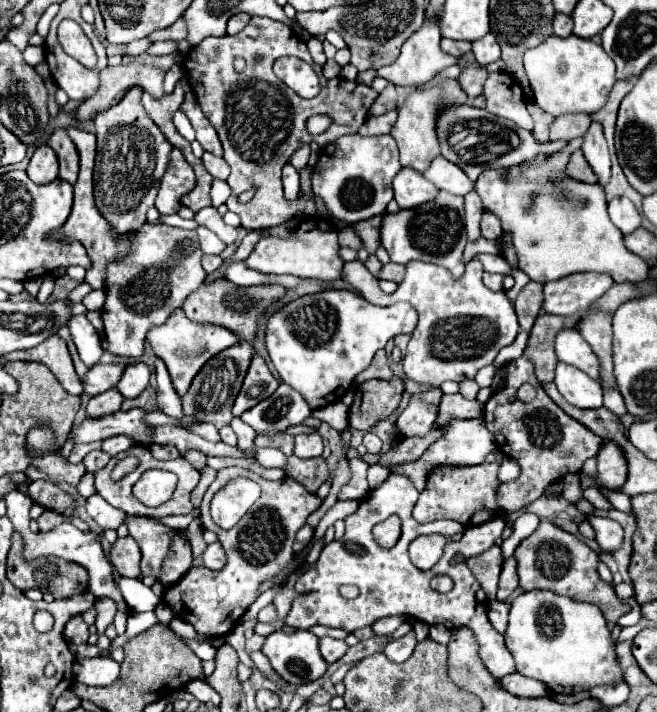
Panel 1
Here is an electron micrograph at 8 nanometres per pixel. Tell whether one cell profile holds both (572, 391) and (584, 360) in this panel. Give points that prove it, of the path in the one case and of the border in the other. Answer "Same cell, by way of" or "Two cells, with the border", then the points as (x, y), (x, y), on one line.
Two cells, with the border (558, 361), (582, 370), (587, 376), (598, 382), (603, 389)

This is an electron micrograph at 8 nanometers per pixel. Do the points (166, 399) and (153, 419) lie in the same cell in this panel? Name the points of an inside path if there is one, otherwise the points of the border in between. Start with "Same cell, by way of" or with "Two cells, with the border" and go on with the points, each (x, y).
Two cells, with the border (157, 409), (161, 410), (161, 412), (164, 412), (165, 414), (167, 414), (167, 416), (170, 416), (171, 418), (176, 418), (178, 420), (178, 423)

